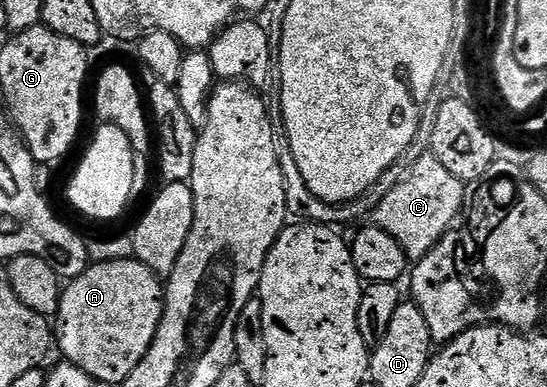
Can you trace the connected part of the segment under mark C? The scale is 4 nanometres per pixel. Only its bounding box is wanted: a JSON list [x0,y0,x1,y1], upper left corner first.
[370,155,465,259]

